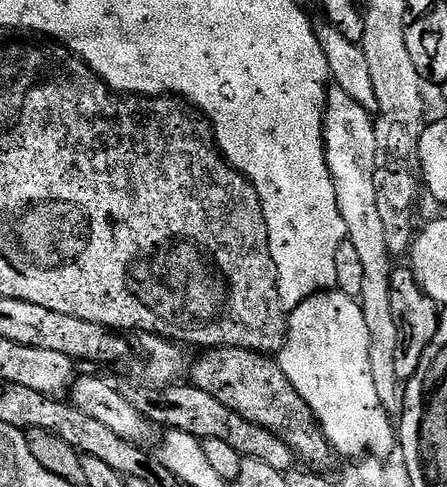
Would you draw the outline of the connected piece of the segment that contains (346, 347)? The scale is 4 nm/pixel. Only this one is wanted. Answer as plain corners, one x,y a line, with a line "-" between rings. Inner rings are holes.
339,290
317,292
306,298
296,308
291,309
286,320
284,347
278,359
286,378
302,394
306,406
316,416
324,437
328,439
333,453
341,452
348,458
359,458
365,454
388,458
398,448
398,432
390,421
389,413
384,411
374,387
374,374
370,374
370,329
360,309
359,299
348,296

